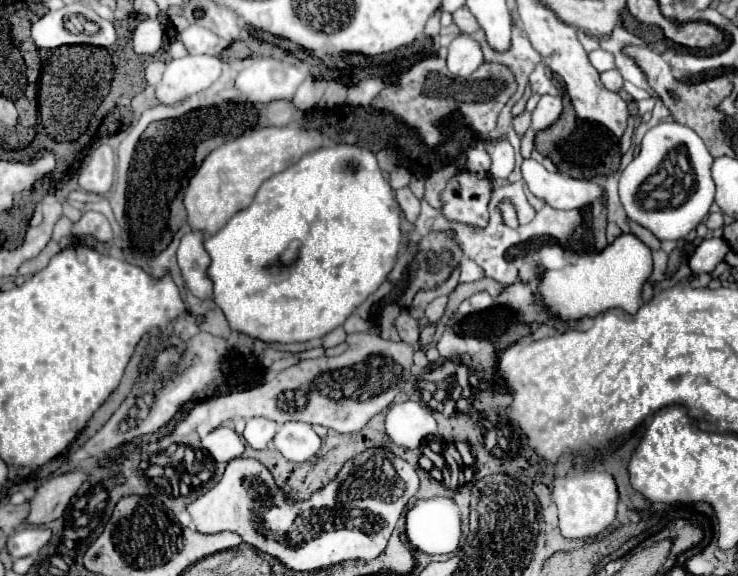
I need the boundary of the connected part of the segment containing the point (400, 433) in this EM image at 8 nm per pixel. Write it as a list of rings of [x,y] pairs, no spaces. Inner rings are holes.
[[[412,400],[390,406],[386,416],[386,434],[394,440],[394,444],[418,448],[432,432],[436,432],[436,420],[428,406]]]

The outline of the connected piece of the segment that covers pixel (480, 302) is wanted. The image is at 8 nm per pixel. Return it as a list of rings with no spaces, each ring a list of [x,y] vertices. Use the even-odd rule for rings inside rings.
[[[476,292],[476,294],[472,294],[470,298],[466,298],[460,304],[458,312],[466,316],[466,314],[472,314],[472,312],[482,312],[482,310],[490,308],[492,304],[494,304],[494,300],[492,300],[492,296],[488,292]]]

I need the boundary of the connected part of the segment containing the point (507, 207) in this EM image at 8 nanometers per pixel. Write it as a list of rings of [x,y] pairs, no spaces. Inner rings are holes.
[[[502,200],[500,202],[500,216],[502,216],[502,222],[510,228],[518,228],[518,214],[516,214],[516,206],[510,204],[508,200]]]

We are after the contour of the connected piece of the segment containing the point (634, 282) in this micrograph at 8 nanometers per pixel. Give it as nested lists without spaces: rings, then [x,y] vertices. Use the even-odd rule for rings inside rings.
[[[622,234],[602,254],[564,251],[565,257],[577,258],[576,264],[544,272],[542,280],[536,280],[536,296],[550,308],[552,314],[560,316],[562,320],[596,316],[610,308],[622,308],[628,314],[636,314],[642,284],[652,274],[652,254],[644,242],[640,242],[634,234]]]

